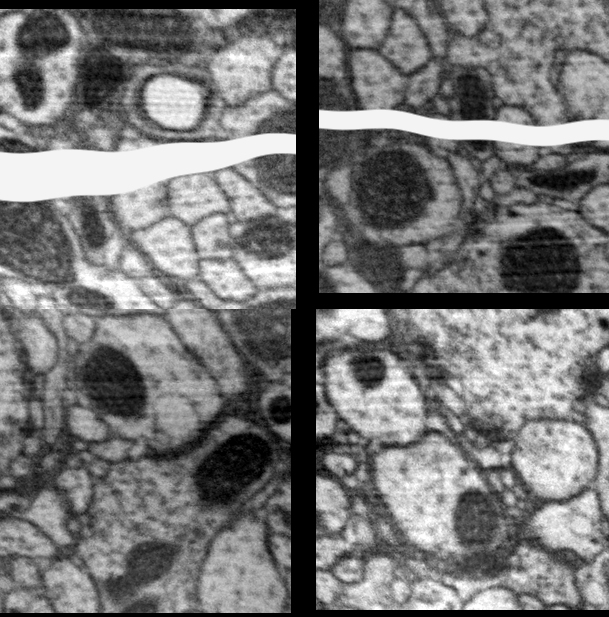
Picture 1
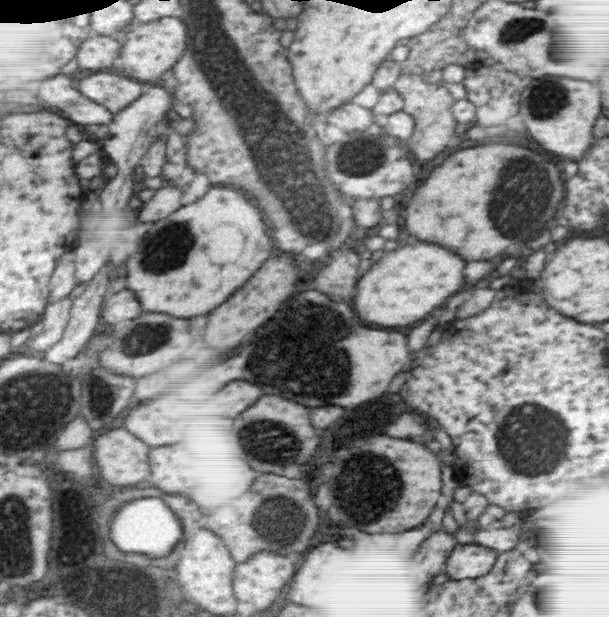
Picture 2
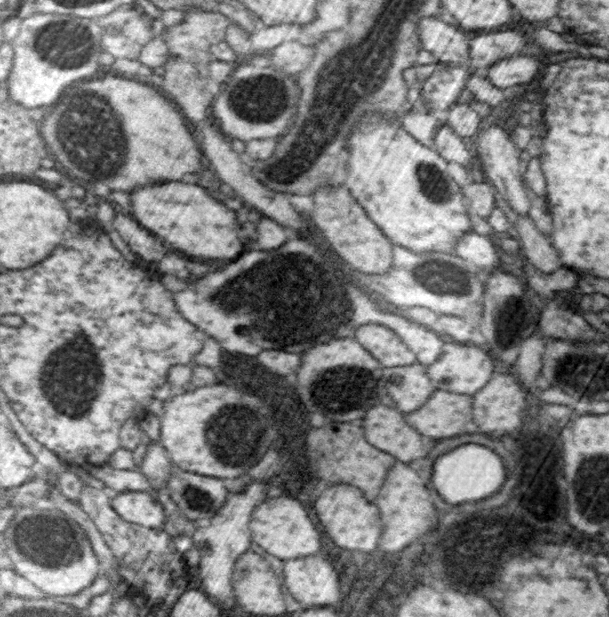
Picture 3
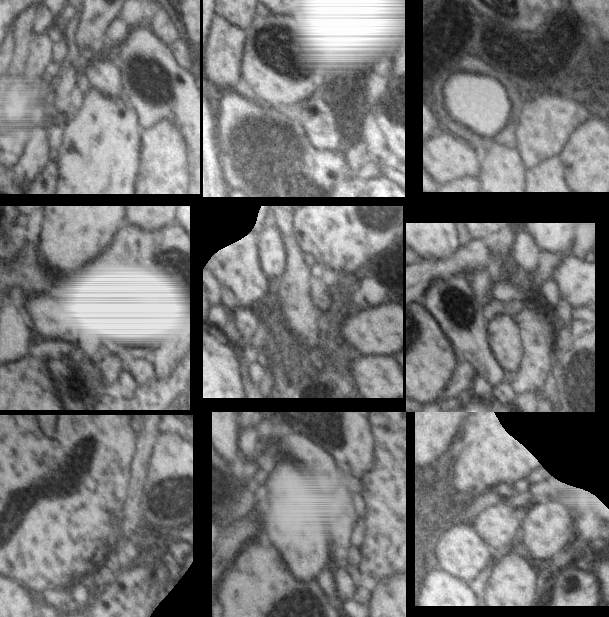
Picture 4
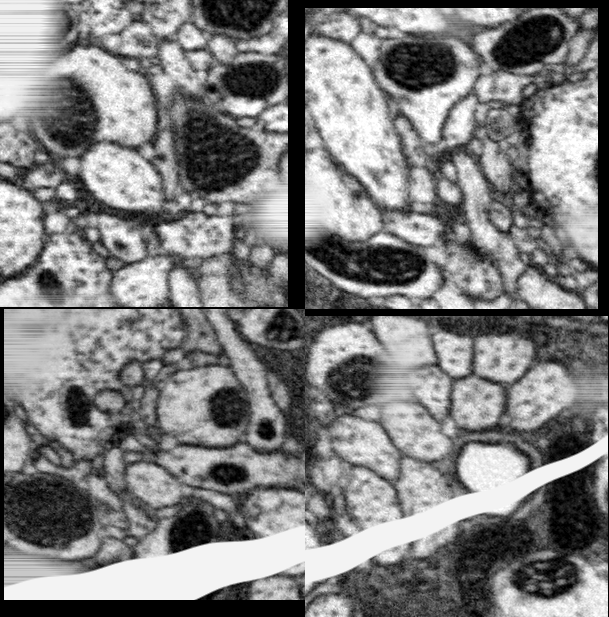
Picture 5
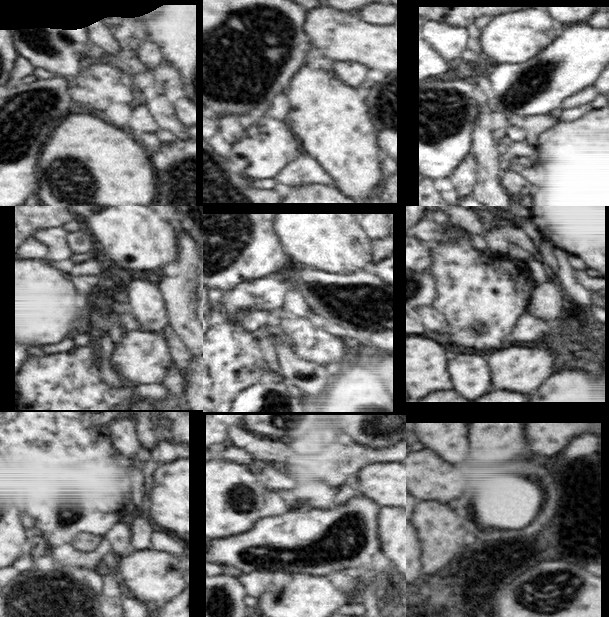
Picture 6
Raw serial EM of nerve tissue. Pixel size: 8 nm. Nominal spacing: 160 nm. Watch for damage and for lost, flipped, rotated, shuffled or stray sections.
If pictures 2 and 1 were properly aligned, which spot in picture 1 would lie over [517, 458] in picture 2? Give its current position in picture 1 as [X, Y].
[530, 242]

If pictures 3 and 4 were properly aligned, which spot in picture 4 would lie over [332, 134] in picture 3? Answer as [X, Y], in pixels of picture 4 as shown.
[104, 250]

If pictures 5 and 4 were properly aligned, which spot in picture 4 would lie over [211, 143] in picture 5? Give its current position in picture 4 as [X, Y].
[218, 503]

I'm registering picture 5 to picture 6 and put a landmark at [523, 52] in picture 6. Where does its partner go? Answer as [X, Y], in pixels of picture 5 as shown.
[514, 19]

